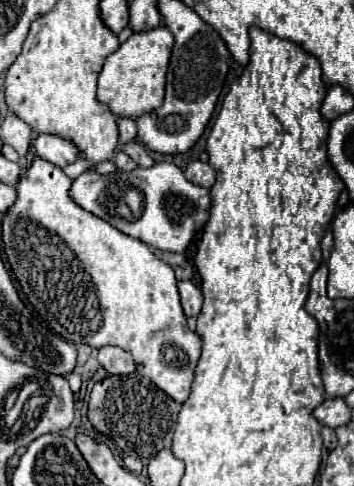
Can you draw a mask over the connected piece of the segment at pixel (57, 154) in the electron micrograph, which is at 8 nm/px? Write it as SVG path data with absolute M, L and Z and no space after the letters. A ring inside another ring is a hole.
M44 133L32 135L30 147L36 157L42 157L56 167L64 167L68 163L74 163L80 153L72 141L66 141L58 135L44 135Z

